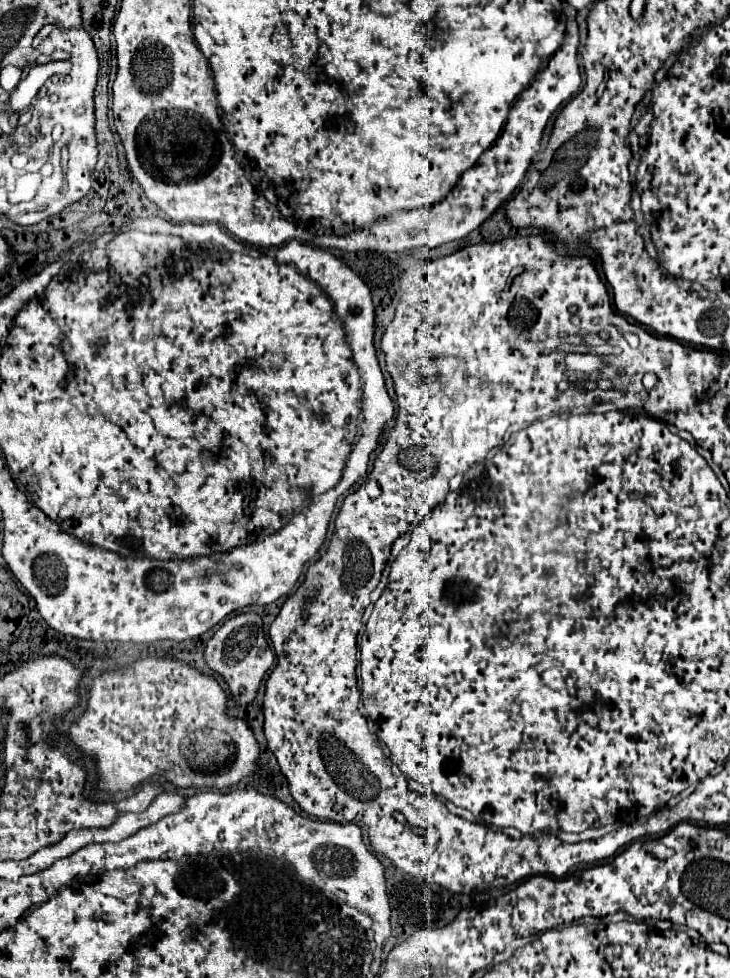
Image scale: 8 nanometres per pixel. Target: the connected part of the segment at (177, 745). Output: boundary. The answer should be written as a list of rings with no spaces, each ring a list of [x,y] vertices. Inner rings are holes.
[[[172,656],[140,658],[128,668],[96,676],[90,684],[88,710],[78,718],[78,724],[70,728],[70,738],[82,754],[96,758],[100,774],[98,786],[108,792],[132,790],[152,776],[164,776],[180,788],[196,786],[226,790],[250,776],[258,768],[256,762],[260,756],[258,742],[246,720],[228,716],[228,694],[220,684],[184,662],[176,662]]]

